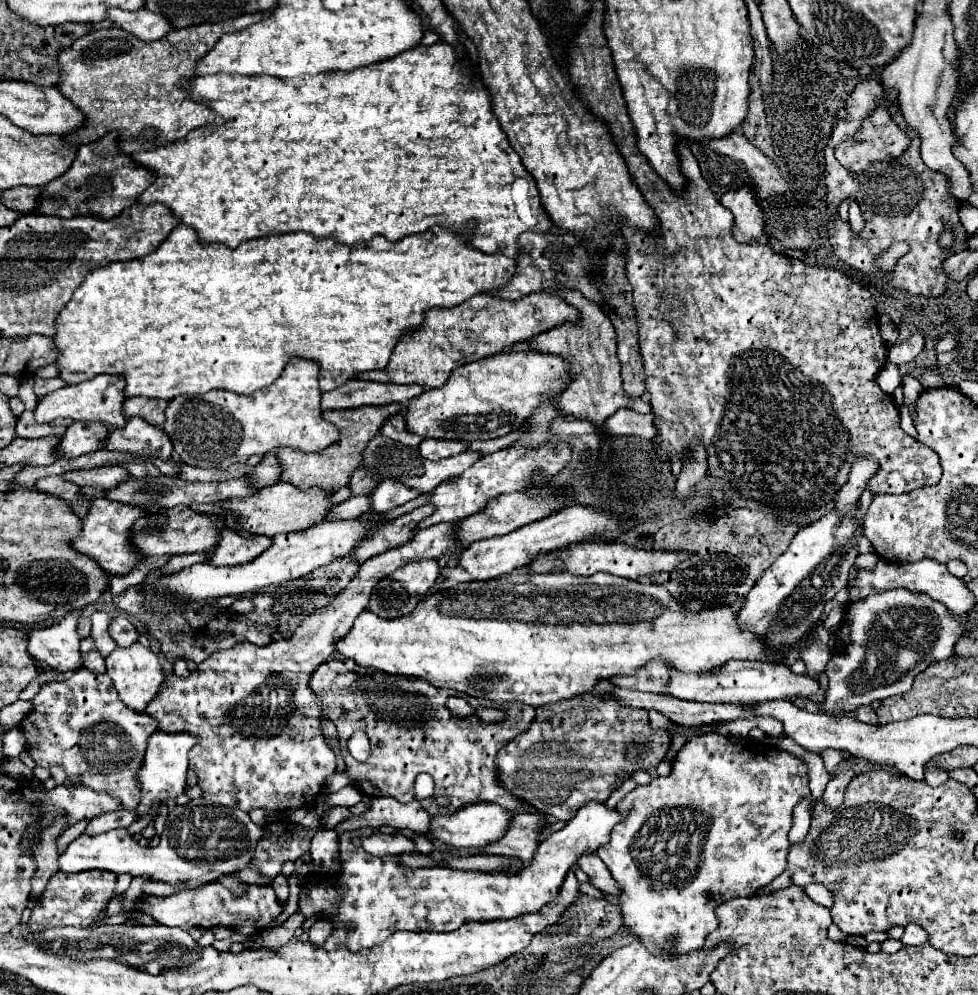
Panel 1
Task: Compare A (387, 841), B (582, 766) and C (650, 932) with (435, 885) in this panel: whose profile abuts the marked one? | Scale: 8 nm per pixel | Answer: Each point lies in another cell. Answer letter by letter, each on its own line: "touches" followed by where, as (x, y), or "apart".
A: touches (378, 856)
B: touches (584, 805)
C: touches (612, 828)

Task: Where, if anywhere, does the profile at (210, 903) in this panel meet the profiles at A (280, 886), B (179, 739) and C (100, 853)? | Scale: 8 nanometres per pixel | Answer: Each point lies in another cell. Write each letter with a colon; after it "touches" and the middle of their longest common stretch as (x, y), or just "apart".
A: touches (275, 895)
B: apart
C: touches (199, 886)

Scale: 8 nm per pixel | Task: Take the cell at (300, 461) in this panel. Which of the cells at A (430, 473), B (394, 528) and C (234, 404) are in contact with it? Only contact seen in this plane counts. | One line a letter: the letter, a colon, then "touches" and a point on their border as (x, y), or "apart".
A: touches (365, 447)
B: apart
C: touches (318, 450)

